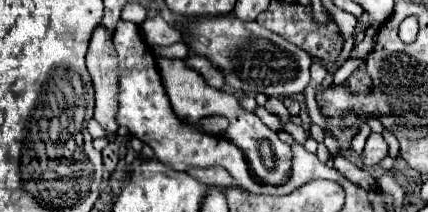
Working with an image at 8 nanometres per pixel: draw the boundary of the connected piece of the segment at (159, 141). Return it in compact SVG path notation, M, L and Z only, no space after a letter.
M119 20L117 30L113 32L113 44L117 50L117 60L119 60L117 62L117 70L119 70L117 104L119 108L115 114L117 124L129 128L133 136L147 142L153 148L155 156L161 162L167 162L171 168L185 170L187 166L223 166L225 170L229 170L229 174L233 174L235 182L241 188L253 190L255 194L259 194L259 188L263 190L263 182L257 182L251 176L247 160L243 158L243 152L235 144L227 142L223 136L201 134L193 126L187 126L175 118L169 106L169 98L161 86L153 50L145 44L139 32L139 26L127 20Z

